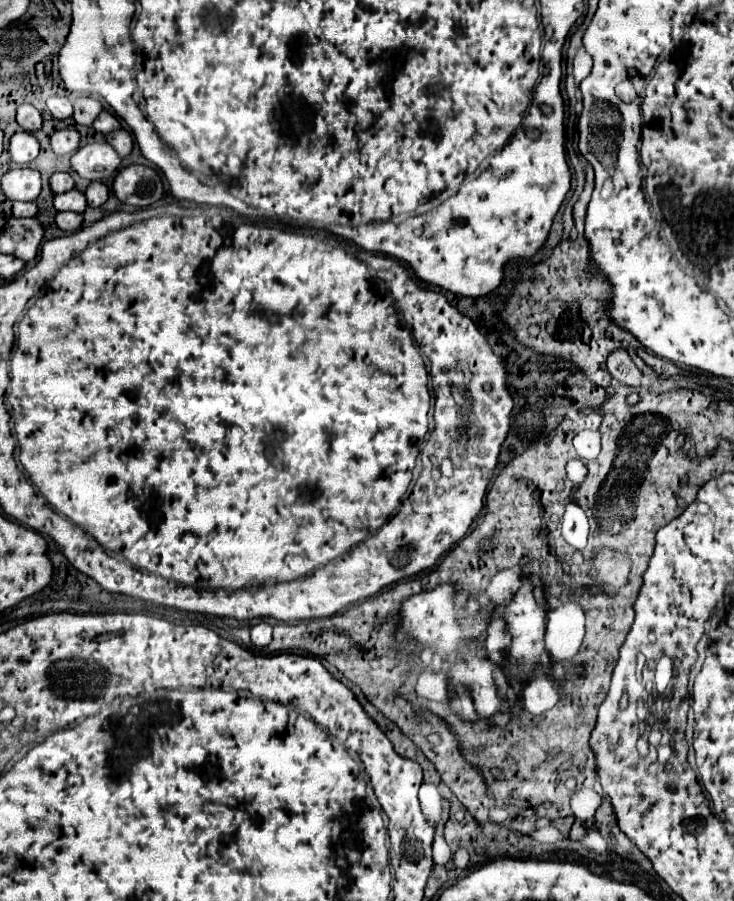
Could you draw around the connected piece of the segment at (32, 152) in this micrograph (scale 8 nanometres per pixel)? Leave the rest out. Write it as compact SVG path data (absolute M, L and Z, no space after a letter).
M25 130L23 132L17 132L11 138L9 154L11 154L11 160L13 162L27 164L27 162L35 160L37 154L39 154L39 140L33 134L25 132Z

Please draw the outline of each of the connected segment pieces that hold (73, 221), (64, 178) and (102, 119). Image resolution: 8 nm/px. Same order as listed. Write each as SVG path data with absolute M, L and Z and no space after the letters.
M57 212L55 216L55 222L61 230L65 232L75 232L83 226L83 214L77 214L77 212Z
M55 172L51 176L51 190L55 194L61 194L61 192L69 192L75 188L75 180L69 172Z
M103 110L103 112L97 116L97 120L93 122L93 128L95 128L97 132L101 132L101 134L109 134L109 132L121 128L121 124L119 124L117 116L113 116L111 112L105 112L105 110Z

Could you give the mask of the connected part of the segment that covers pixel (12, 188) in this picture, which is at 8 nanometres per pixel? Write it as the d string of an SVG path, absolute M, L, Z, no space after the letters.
M15 168L1 178L1 190L9 200L33 202L41 194L41 174L33 168Z

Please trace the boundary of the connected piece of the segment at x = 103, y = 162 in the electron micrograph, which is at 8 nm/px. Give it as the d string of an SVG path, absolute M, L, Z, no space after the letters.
M93 142L93 144L79 148L73 154L71 166L79 176L83 176L87 180L107 182L119 170L121 158L107 142L103 142L103 144Z

